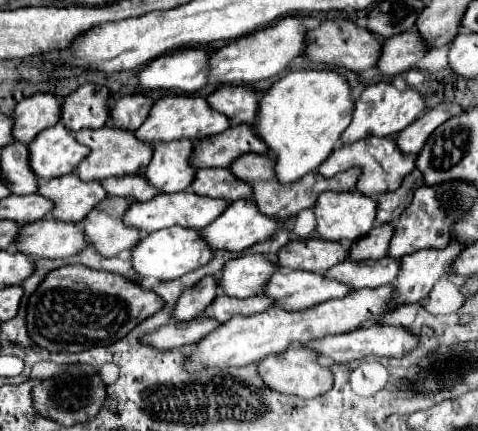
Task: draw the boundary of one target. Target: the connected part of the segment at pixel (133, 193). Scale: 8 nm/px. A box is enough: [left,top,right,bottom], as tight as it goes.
[101,176,159,202]

